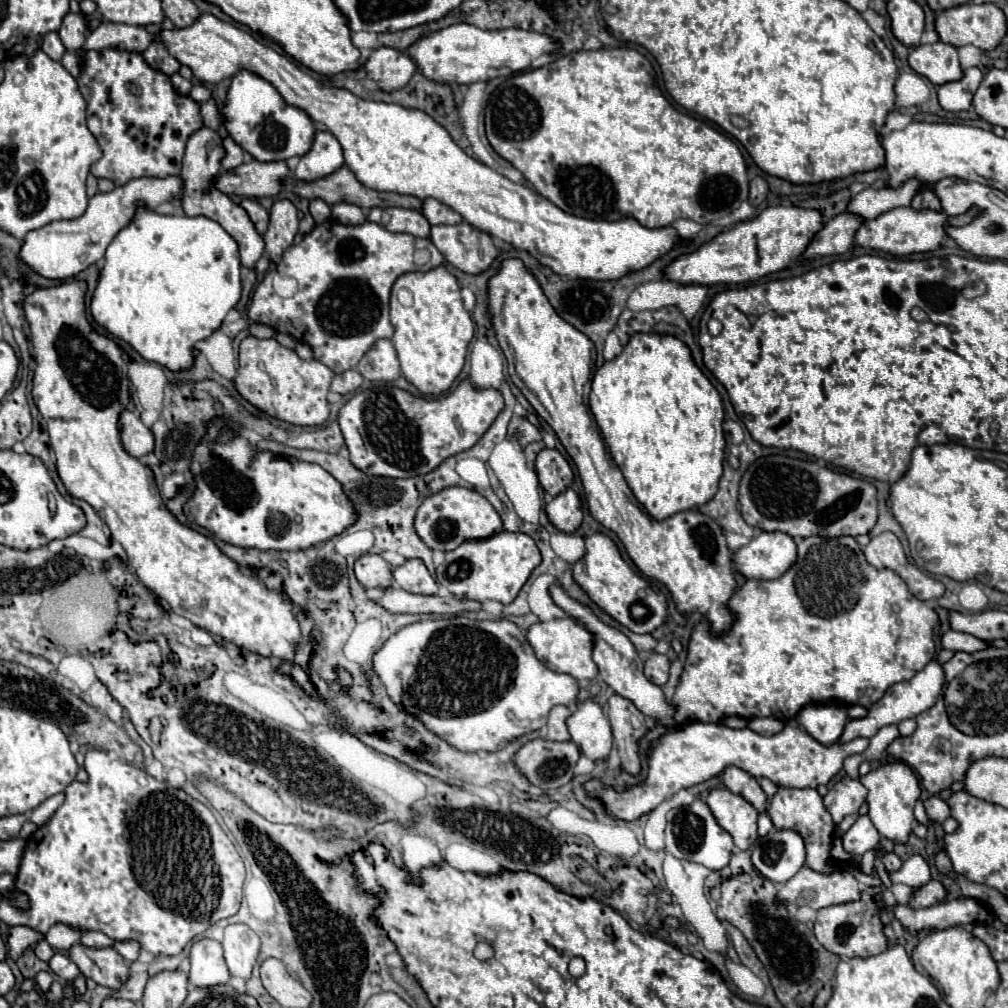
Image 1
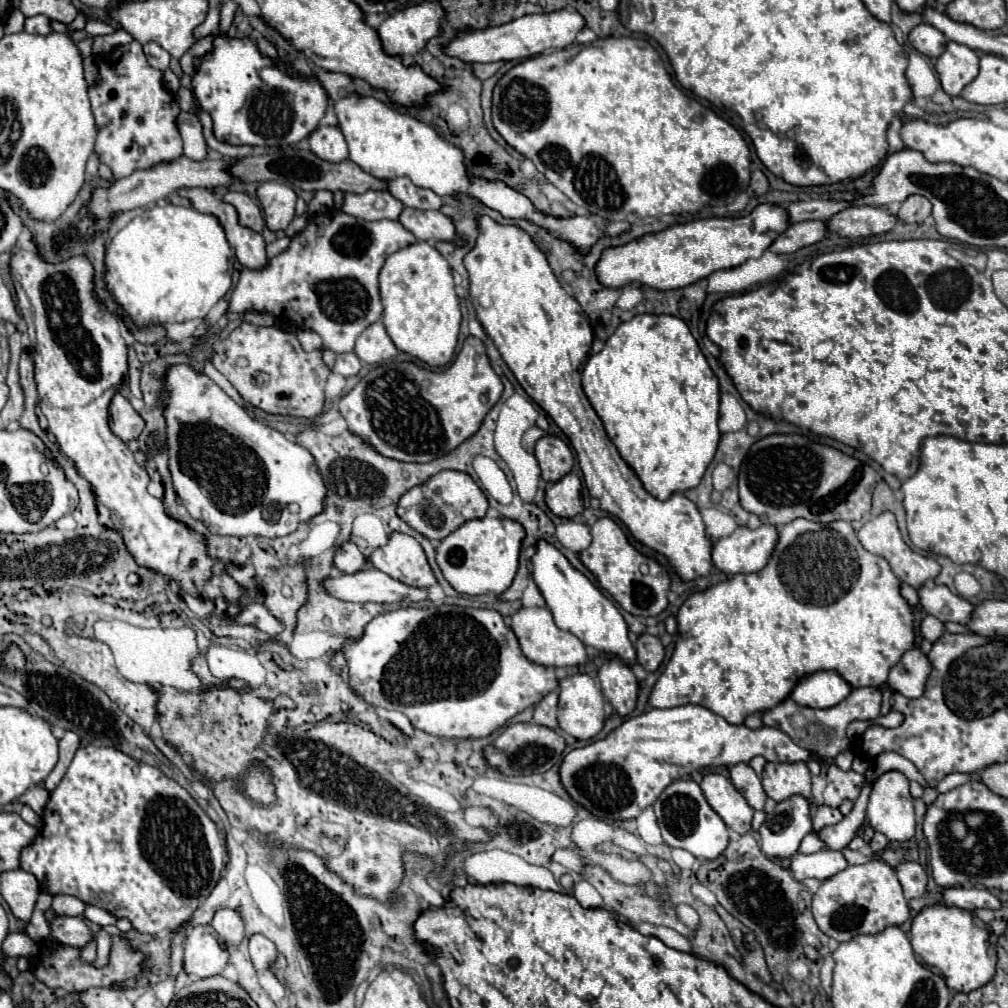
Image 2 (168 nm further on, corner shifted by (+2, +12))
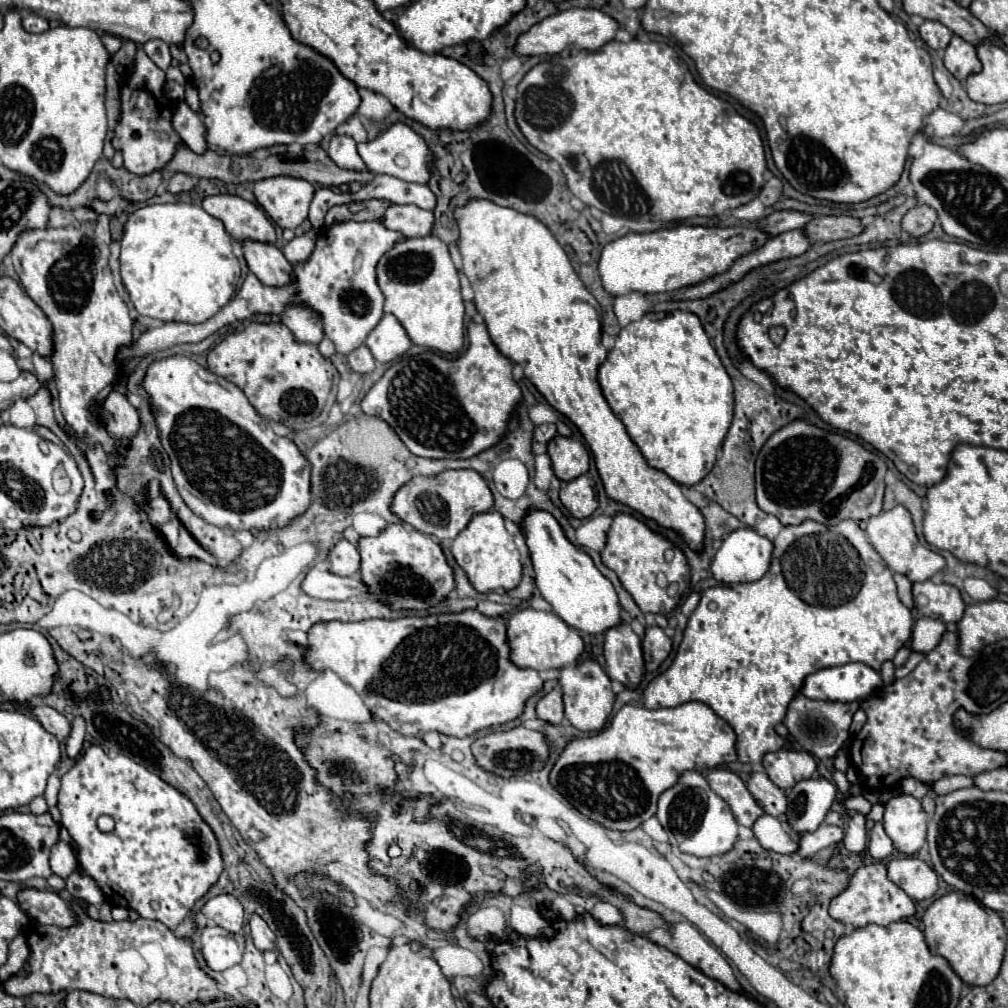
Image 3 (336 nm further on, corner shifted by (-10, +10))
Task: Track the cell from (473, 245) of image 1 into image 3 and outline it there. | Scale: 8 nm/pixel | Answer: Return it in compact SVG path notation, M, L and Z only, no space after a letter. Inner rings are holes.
M392 204L384 210L380 220L380 224L384 224L388 230L402 232L406 238L428 236L432 230L432 222L434 222L432 212L412 204L406 204L406 206Z

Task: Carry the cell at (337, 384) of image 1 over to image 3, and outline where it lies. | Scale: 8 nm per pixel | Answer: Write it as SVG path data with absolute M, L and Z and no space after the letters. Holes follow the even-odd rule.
M360 346L360 348L356 348L356 350L348 356L348 364L350 364L350 368L352 368L354 372L358 372L358 374L368 374L368 372L374 370L376 360L374 360L374 356L370 354L368 346Z

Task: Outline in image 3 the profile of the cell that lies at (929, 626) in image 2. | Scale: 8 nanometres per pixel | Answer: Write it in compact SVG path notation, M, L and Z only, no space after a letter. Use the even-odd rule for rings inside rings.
M918 618L912 636L910 636L910 650L912 652L930 652L936 648L936 642L940 642L940 634L944 634L946 624L936 618Z

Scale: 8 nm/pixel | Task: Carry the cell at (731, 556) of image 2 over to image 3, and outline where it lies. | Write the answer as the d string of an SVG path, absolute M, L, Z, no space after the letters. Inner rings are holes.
M752 528L730 532L712 560L712 576L722 584L760 580L770 566L772 542Z

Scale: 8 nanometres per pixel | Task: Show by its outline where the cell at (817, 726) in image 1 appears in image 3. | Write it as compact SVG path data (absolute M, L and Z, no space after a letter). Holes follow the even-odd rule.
M850 662L808 674L800 692L812 700L856 702L876 694L880 686L884 686L884 682L878 670L862 662Z

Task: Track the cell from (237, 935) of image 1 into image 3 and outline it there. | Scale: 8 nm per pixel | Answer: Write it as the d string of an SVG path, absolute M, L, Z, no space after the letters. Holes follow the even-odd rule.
M218 894L210 898L202 910L200 910L208 920L214 924L226 928L228 932L240 932L242 922L244 922L244 908L242 904L232 896L232 894Z

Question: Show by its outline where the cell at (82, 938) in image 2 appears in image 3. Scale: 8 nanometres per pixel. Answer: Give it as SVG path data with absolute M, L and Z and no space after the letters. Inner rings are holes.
M24 888L16 894L16 898L20 910L26 912L30 918L38 920L40 924L54 924L60 928L68 928L76 924L76 916L68 906L68 902L64 902L52 890Z

